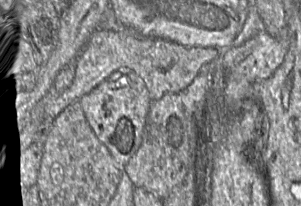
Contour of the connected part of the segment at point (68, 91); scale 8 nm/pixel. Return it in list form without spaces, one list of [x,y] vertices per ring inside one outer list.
[[[98,29],[92,34],[88,43],[73,63],[74,79],[71,85],[62,92],[55,92],[51,88],[51,91],[40,101],[44,104],[46,116],[55,119],[66,107],[74,102],[79,102],[83,96],[90,93],[102,81],[120,69],[134,71],[144,81],[151,101],[156,101],[167,93],[179,93],[186,88],[201,71],[202,67],[219,57],[222,51],[215,47],[184,46],[160,38],[139,40],[115,30]]]

